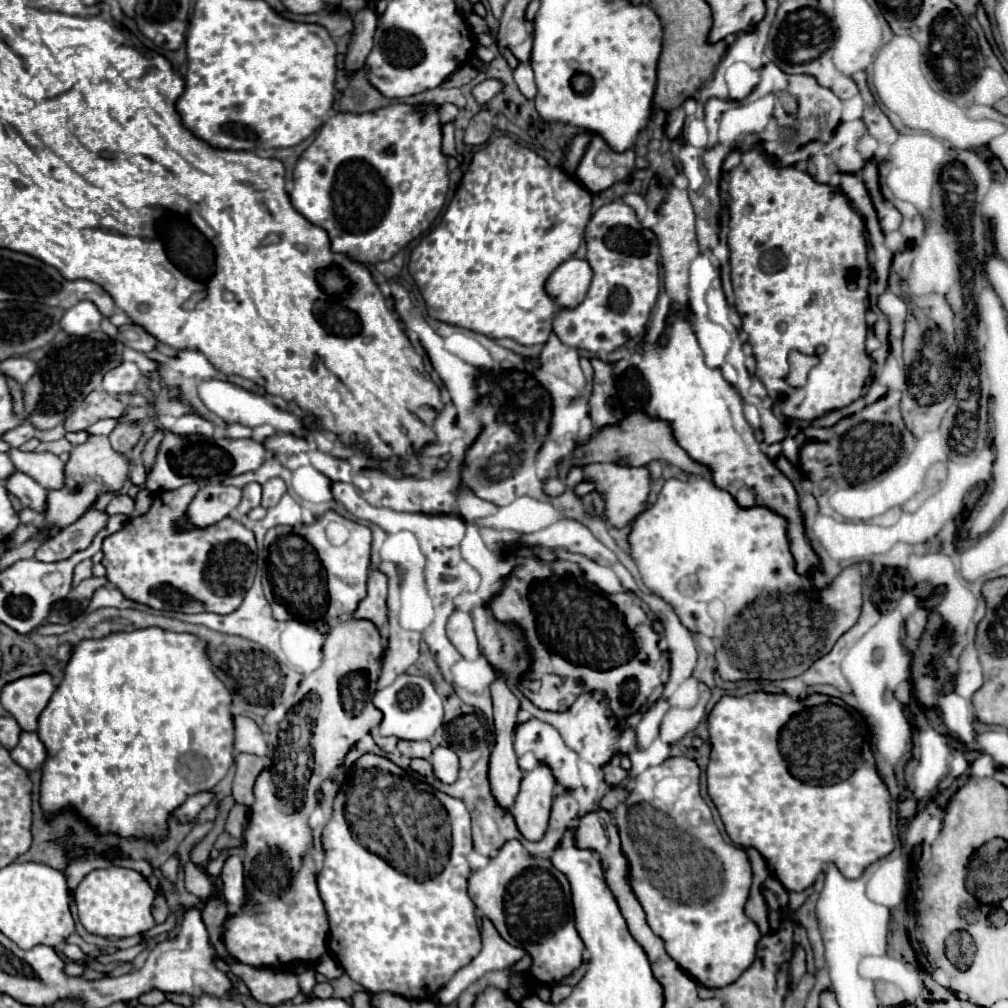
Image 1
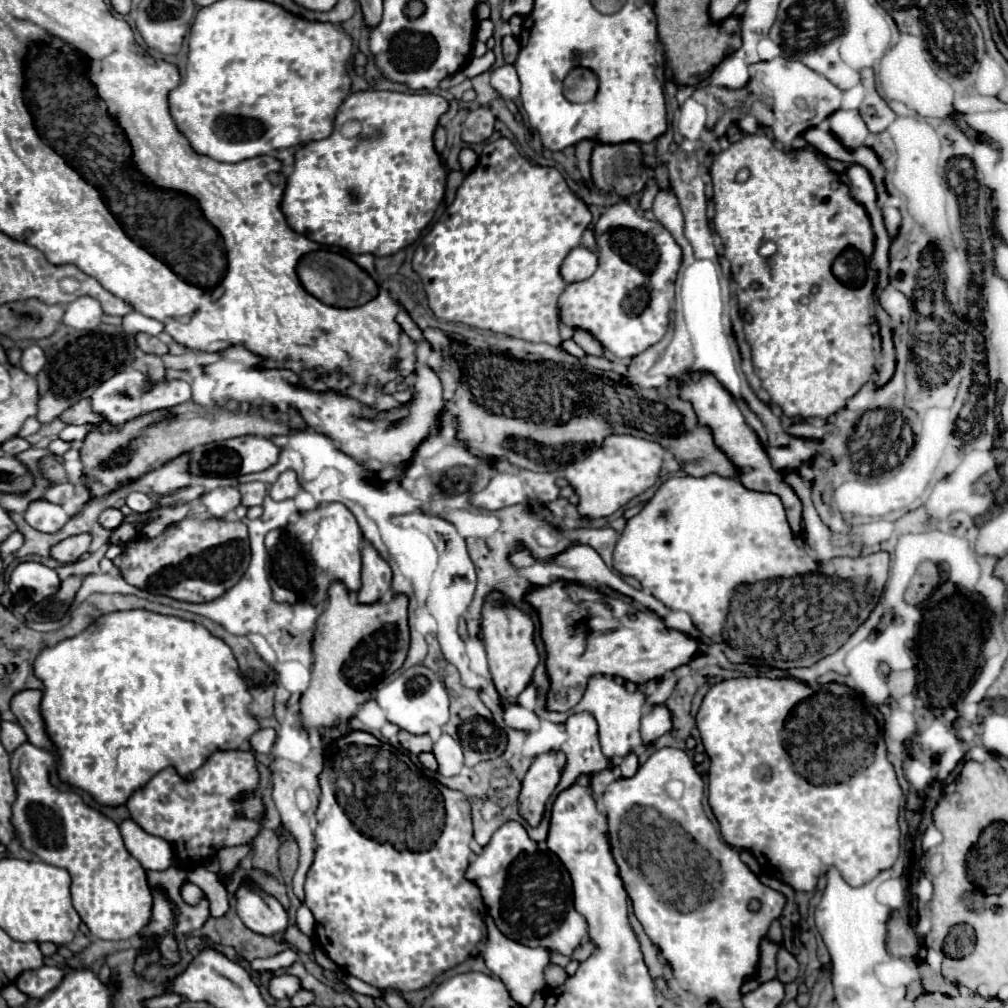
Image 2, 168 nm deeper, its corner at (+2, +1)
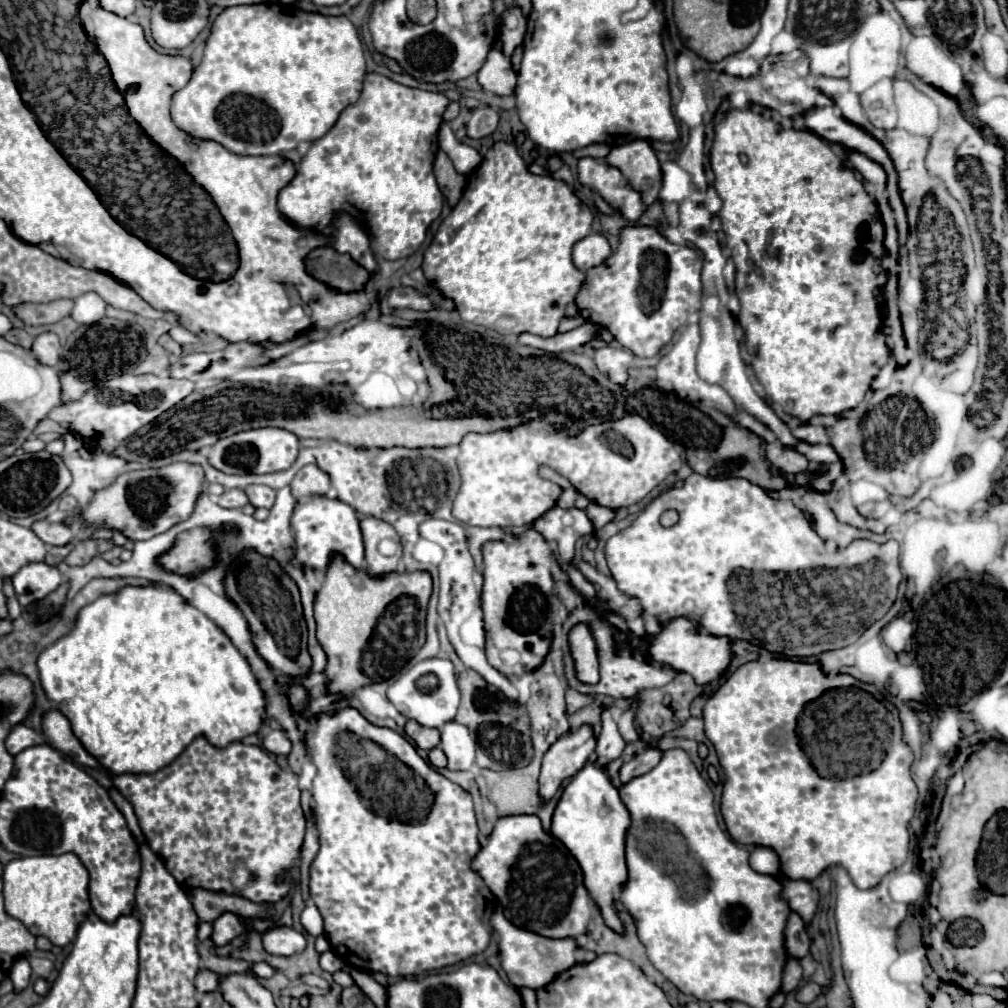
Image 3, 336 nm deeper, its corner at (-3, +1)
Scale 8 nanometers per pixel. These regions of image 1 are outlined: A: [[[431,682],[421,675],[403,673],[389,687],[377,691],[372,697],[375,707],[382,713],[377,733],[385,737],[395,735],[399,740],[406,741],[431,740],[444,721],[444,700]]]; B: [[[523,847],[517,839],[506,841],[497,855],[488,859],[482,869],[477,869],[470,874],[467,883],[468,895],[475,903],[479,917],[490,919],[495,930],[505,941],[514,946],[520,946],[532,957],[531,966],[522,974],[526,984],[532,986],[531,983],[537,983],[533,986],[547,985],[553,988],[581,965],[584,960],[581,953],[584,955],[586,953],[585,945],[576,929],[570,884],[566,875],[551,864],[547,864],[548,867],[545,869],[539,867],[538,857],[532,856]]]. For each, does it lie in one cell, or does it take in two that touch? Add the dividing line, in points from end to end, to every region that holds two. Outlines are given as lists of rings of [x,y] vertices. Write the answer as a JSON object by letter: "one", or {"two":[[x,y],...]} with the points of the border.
{"A":"one","B":"one"}

